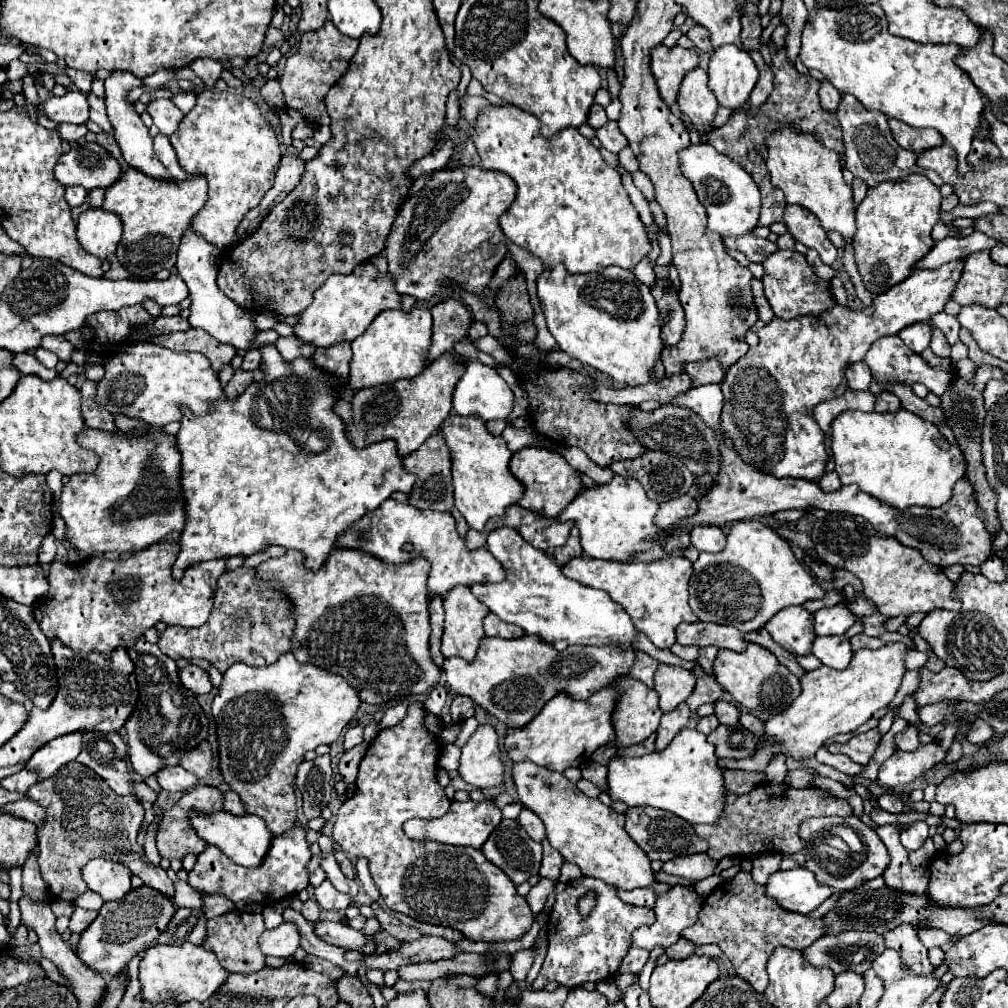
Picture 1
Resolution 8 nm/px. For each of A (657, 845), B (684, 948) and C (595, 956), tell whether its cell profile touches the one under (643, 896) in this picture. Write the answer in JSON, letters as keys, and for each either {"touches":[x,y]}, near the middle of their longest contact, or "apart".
{"A":"apart","B":"apart","C":{"touches":[630,903]}}

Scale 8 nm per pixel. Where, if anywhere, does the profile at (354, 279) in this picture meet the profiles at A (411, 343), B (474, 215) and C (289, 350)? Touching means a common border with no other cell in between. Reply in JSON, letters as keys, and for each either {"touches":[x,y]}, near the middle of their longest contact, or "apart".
{"A":{"touches":[373,320]},"B":{"touches":[393,283]},"C":{"touches":[303,341]}}

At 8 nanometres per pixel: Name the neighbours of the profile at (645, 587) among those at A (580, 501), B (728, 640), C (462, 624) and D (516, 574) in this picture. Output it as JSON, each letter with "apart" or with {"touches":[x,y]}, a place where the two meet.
{"A":{"touches":[605,559]},"B":{"touches":[680,624]},"C":"apart","D":{"touches":[603,591]}}

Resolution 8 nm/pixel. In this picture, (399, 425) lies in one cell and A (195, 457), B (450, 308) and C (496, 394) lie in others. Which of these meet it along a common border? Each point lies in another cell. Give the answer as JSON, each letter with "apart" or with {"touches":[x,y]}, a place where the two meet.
{"A":{"touches":[372,443]},"B":{"touches":[439,356]},"C":{"touches":[457,380]}}

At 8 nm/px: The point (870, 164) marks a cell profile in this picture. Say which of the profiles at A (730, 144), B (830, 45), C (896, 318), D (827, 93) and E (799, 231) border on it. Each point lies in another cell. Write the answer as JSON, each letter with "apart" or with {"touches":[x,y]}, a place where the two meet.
{"A":{"touches":[841,131]},"B":{"touches":[865,106]},"C":"apart","D":{"touches":[839,104]},"E":"apart"}

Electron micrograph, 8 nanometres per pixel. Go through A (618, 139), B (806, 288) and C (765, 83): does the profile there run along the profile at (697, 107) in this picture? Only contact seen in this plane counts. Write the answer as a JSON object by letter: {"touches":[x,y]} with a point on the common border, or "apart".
{"A":"apart","B":"apart","C":"apart"}

